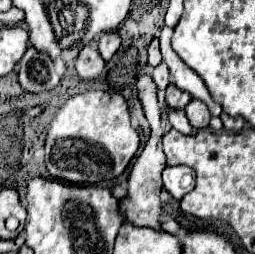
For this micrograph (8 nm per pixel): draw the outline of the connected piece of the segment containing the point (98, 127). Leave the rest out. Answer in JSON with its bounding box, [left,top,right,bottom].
[46,91,140,185]

